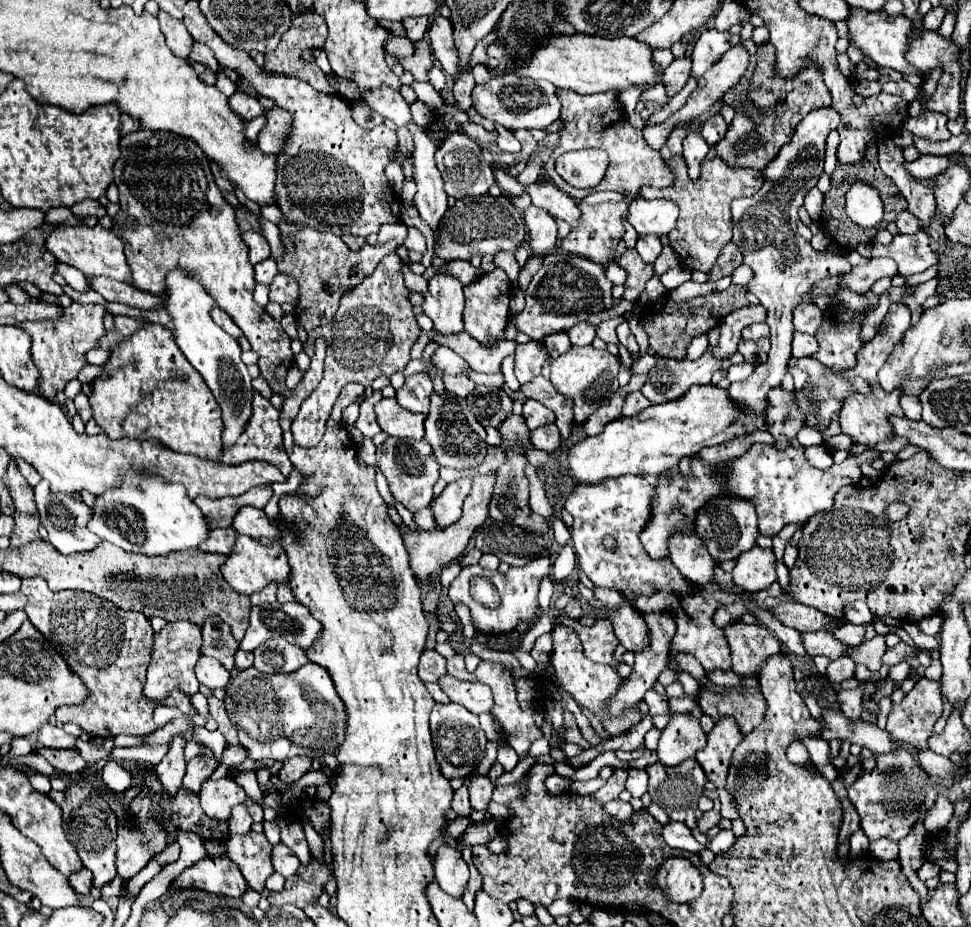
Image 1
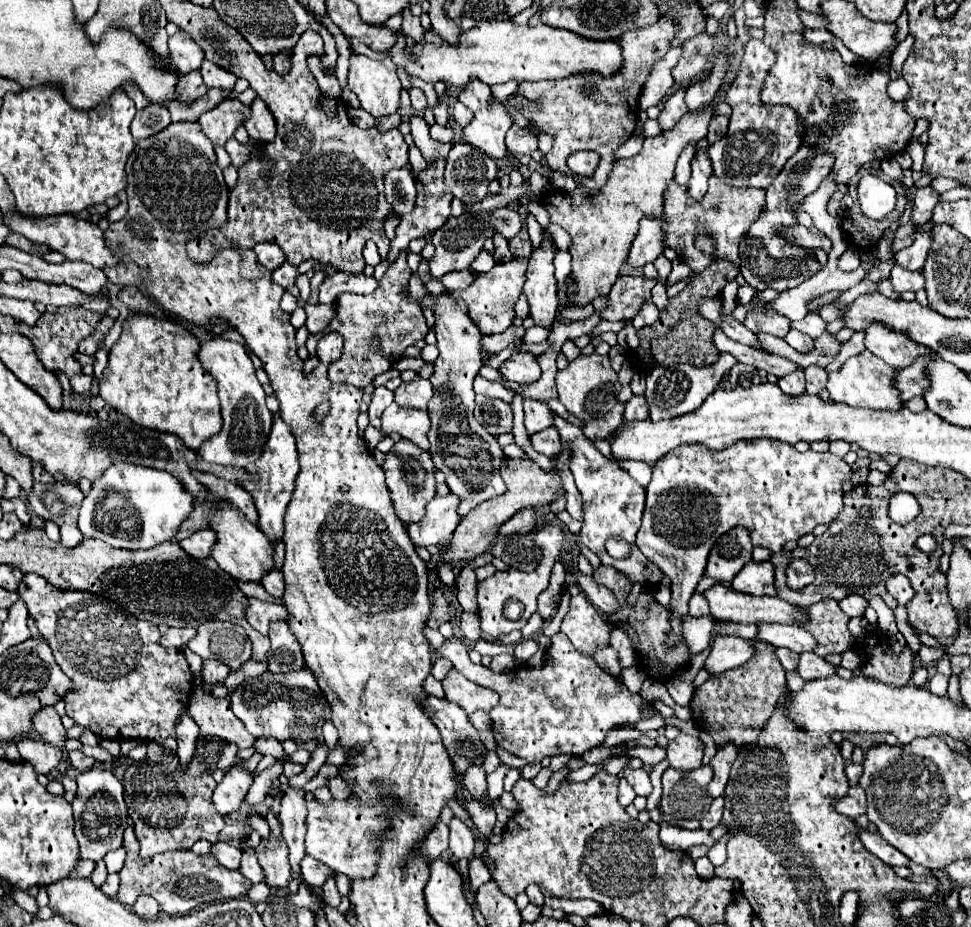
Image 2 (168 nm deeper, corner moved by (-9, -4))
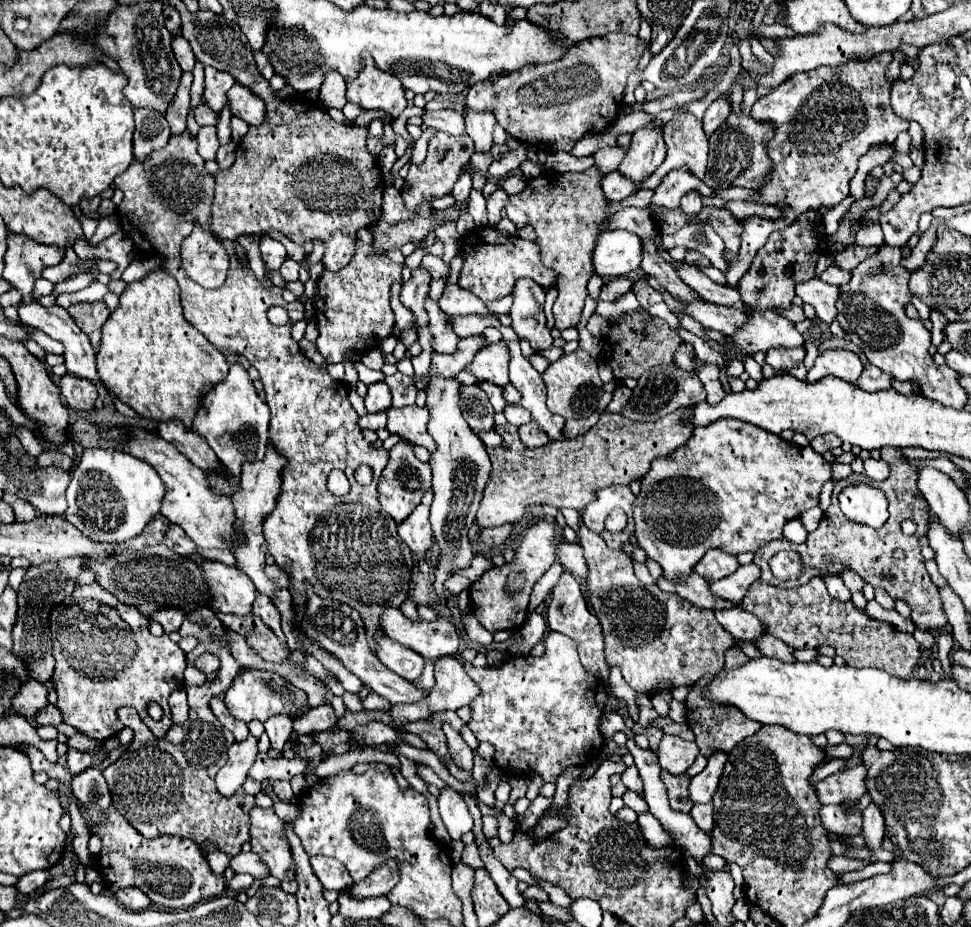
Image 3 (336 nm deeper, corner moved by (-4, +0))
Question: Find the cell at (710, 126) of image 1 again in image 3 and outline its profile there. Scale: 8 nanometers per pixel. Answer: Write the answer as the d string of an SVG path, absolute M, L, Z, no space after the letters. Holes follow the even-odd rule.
M716 99L716 101L706 109L706 113L704 113L704 119L702 119L702 123L704 123L704 133L706 133L706 135L712 135L712 133L726 121L728 113L730 113L730 105L724 103L722 99Z

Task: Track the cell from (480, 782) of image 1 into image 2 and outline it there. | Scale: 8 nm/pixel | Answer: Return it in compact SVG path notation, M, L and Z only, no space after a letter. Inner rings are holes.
M471 765L465 775L463 775L463 785L473 797L481 797L487 791L487 781L485 781L485 769L483 765Z

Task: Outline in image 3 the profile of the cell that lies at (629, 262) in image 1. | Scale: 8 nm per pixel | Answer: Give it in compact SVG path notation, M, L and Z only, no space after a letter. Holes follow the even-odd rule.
M614 277L614 279L608 279L604 285L602 285L602 293L600 293L600 299L602 301L616 301L618 297L626 295L634 285L634 279L630 277Z

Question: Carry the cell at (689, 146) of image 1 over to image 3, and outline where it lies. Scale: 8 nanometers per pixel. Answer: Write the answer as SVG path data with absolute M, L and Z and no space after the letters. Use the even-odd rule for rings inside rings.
M696 189L688 191L688 193L684 195L682 203L680 203L680 209L682 209L684 213L688 213L688 215L696 215L696 213L702 209L702 193L696 191Z

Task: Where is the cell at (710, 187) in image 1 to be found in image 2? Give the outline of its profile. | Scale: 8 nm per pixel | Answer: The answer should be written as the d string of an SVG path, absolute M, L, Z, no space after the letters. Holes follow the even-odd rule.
M711 177L709 191L707 191L703 203L697 203L691 195L687 195L687 189L677 187L677 183L673 181L673 183L669 183L669 191L665 191L665 213L663 213L665 247L671 247L693 269L693 273L703 271L709 263L715 261L715 257L703 255L693 245L695 225L701 223L705 227L705 231L717 239L717 259L727 259L739 267L739 263L741 263L739 261L739 243L747 235L749 227L757 221L757 215L761 215L763 205L765 205L765 191L727 187L717 177Z

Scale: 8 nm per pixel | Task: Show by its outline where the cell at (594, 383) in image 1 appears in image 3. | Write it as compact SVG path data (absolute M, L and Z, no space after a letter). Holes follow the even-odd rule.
M576 349L574 353L566 353L562 355L556 363L552 363L546 371L544 371L544 383L548 389L548 409L552 413L562 415L564 419L582 419L582 417L590 417L596 407L598 401L604 393L602 389L602 379L598 375L598 363L596 359L584 351L584 349Z

